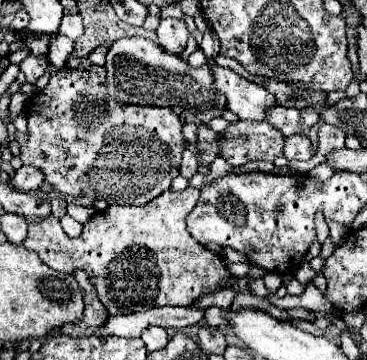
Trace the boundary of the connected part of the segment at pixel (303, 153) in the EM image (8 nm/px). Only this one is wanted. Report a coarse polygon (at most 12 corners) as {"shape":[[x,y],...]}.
{"shape":[[306,135],[286,137],[284,155],[308,161],[314,155]]}

